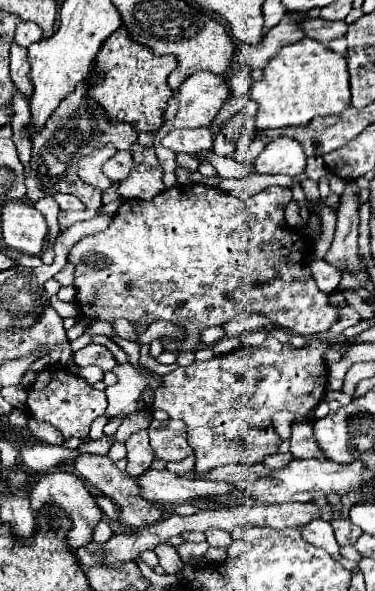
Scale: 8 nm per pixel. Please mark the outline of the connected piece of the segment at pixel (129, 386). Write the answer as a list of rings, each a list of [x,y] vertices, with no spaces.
[[[117,364],[113,372],[119,376],[119,384],[107,386],[105,394],[109,400],[107,416],[127,416],[137,410],[137,402],[145,390],[157,390],[161,388],[163,378],[157,374],[145,376],[143,368],[137,368],[133,364]]]

